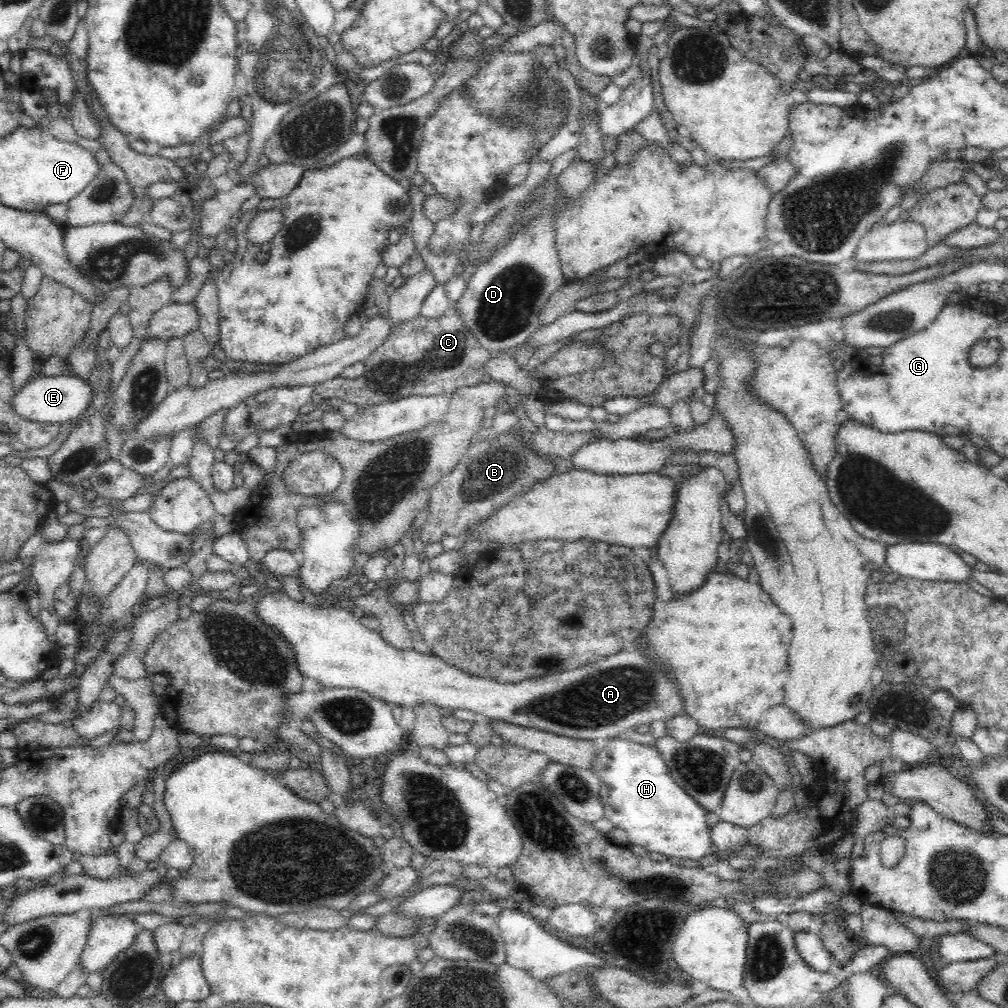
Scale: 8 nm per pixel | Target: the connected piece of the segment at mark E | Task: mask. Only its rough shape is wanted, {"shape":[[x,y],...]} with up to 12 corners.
{"shape":[[38,375],[13,390],[10,407],[37,423],[80,416],[92,386]]}

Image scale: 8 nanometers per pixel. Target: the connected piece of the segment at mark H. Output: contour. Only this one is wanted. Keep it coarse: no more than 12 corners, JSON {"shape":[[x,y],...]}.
{"shape":[[615,737],[590,771],[604,816],[660,858],[699,860],[706,811],[662,753]]}

